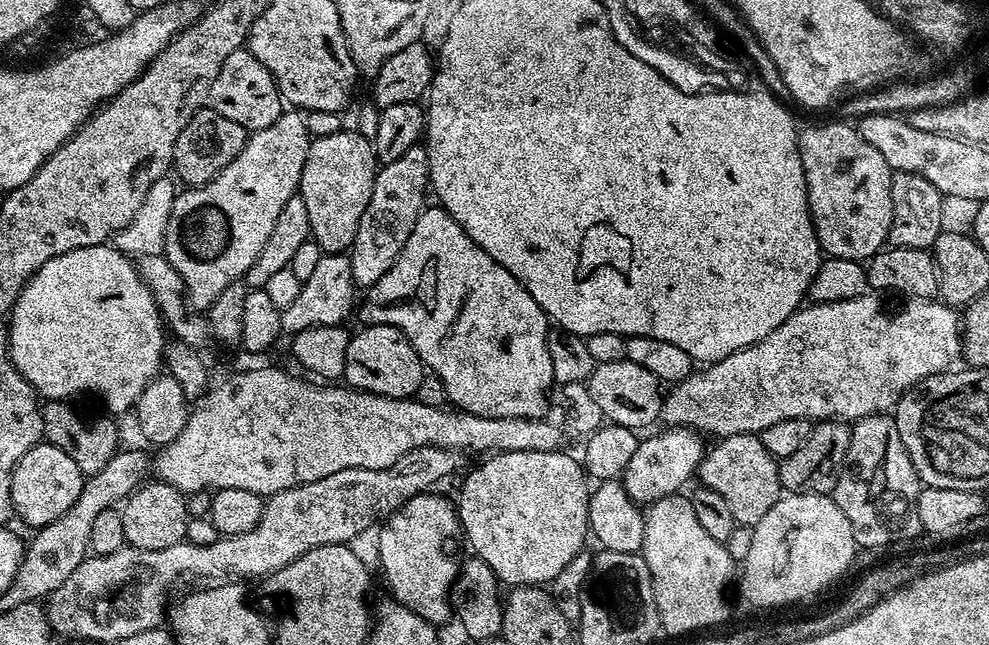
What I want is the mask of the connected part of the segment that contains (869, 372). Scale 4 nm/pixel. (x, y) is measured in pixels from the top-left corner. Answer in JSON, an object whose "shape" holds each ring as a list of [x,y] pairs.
{"shape":[[[865,294],[858,298],[826,302],[825,304],[812,302],[807,306],[797,308],[794,314],[790,314],[790,318],[786,318],[786,322],[782,322],[782,326],[778,326],[778,330],[766,334],[766,338],[762,338],[762,342],[746,346],[742,350],[722,358],[716,364],[701,367],[699,370],[693,371],[691,376],[681,380],[679,384],[669,391],[672,393],[667,393],[664,396],[664,405],[660,408],[660,420],[668,426],[693,428],[695,432],[707,434],[709,437],[712,435],[712,438],[723,438],[734,434],[750,434],[751,432],[758,434],[762,430],[766,430],[766,426],[774,426],[774,422],[784,422],[790,418],[813,422],[824,420],[855,422],[861,420],[863,416],[891,413],[898,401],[900,401],[902,393],[910,390],[918,382],[925,380],[927,376],[933,376],[951,369],[953,367],[952,359],[955,356],[957,359],[962,352],[962,320],[955,307],[949,306],[936,298],[930,300],[904,298],[901,299],[901,304],[895,304],[892,300],[895,299],[885,298],[880,294]]]}

